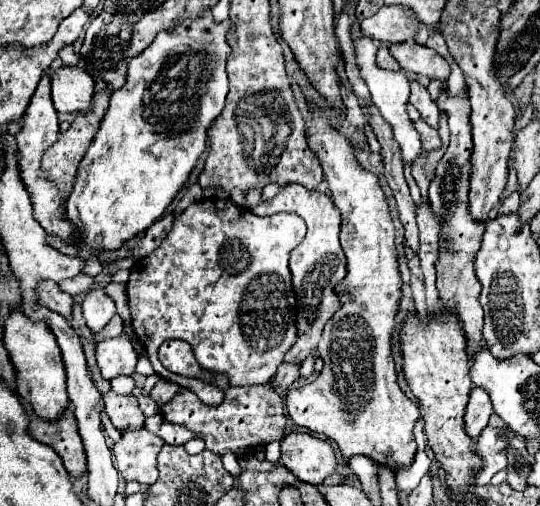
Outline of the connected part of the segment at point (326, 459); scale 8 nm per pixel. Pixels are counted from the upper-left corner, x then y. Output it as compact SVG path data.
M292 432L280 442L280 462L302 482L322 484L322 480L336 470L336 456L328 442L306 434Z

